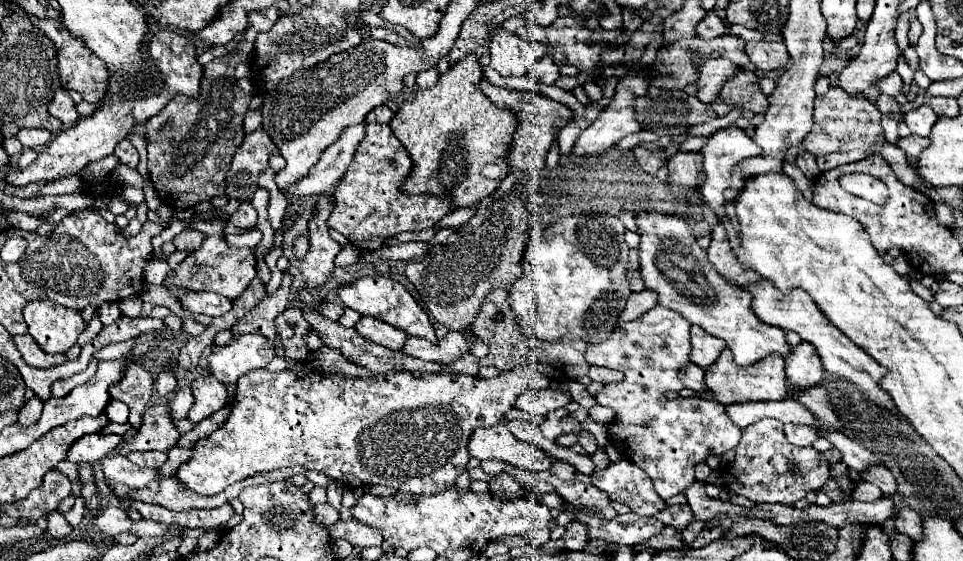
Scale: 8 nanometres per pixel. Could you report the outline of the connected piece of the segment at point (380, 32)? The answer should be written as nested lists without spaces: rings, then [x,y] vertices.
[[[371,27],[371,37],[373,39],[381,39],[381,41],[387,41],[387,43],[397,43],[399,41],[399,35],[391,29],[383,29],[383,27]]]

